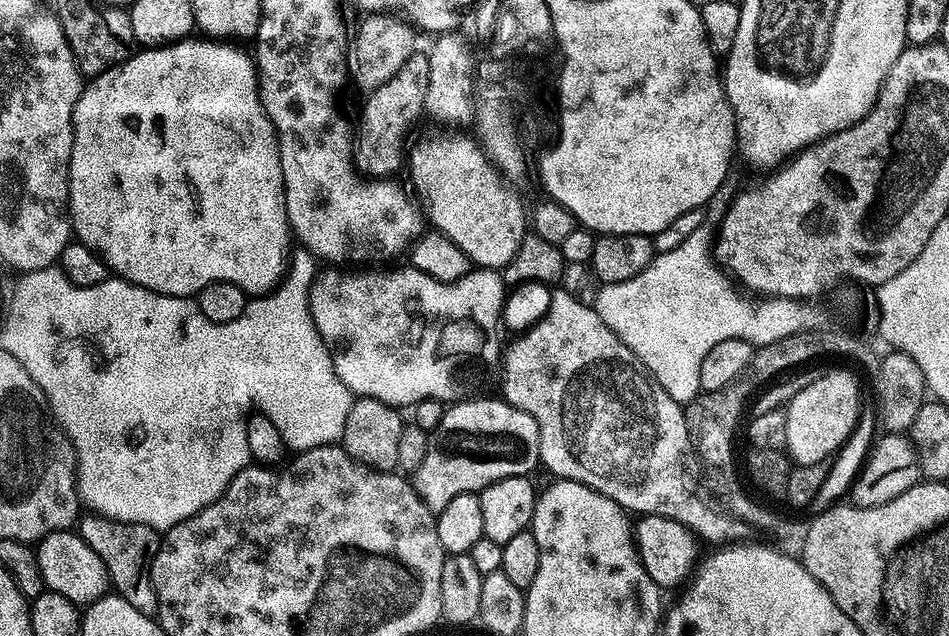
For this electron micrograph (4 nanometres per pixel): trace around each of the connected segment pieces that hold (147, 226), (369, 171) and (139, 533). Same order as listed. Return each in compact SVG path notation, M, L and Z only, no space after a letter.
M185 38L177 40L174 44L162 44L159 46L148 46L143 50L138 50L126 62L106 70L101 76L95 77L80 93L80 98L76 103L74 118L72 119L72 161L68 167L68 215L72 218L72 230L75 239L81 244L85 244L90 250L99 254L101 260L108 265L109 269L119 279L128 280L131 284L137 284L139 288L145 288L158 294L167 296L187 296L195 297L210 282L234 282L243 292L249 294L267 294L280 283L289 263L290 247L288 248L288 238L290 239L290 229L288 227L288 215L286 214L286 198L284 197L284 178L282 176L282 162L280 161L280 141L276 137L276 128L272 125L272 120L268 117L264 109L264 103L260 100L260 82L258 79L258 67L255 59L248 56L240 48L235 48L235 43L225 42L220 38Z
M413 54L406 58L402 70L398 70L398 74L390 78L390 82L367 95L358 126L355 125L353 133L353 165L363 177L372 180L387 179L399 168L401 171L406 154L401 143L408 127L425 111L429 80L430 62L427 55Z
M84 514L78 520L78 534L102 558L108 571L108 579L115 595L126 598L134 610L155 617L156 595L152 585L152 563L160 549L161 533L145 524L131 524L121 520L111 520L99 514Z

